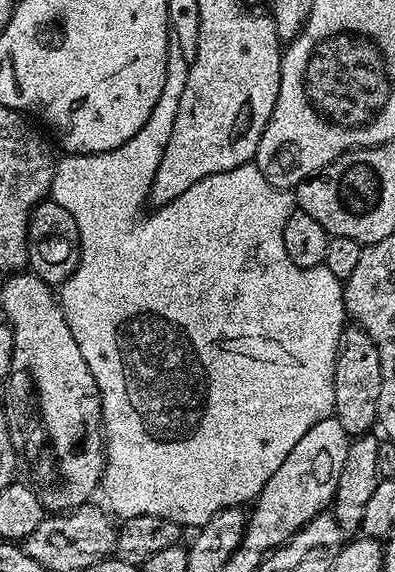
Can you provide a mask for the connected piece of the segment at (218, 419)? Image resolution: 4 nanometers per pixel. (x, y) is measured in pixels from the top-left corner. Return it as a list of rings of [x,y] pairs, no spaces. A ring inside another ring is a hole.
[[[173,38],[168,44],[167,78],[164,88],[151,112],[151,117],[143,124],[133,138],[129,138],[123,146],[115,150],[100,152],[95,155],[79,155],[70,153],[56,161],[53,170],[52,190],[50,197],[59,202],[59,206],[70,211],[79,228],[80,262],[79,266],[59,288],[59,303],[67,318],[67,326],[71,326],[71,334],[75,334],[75,342],[79,342],[79,350],[83,353],[83,362],[91,370],[95,382],[101,391],[101,415],[103,417],[105,437],[105,474],[103,492],[109,499],[107,508],[114,517],[122,521],[130,520],[143,514],[151,514],[155,518],[167,518],[186,529],[196,530],[206,524],[215,514],[224,508],[236,508],[248,505],[257,499],[257,495],[267,486],[267,480],[283,466],[283,458],[295,450],[299,438],[315,426],[315,422],[328,420],[334,415],[335,406],[335,362],[341,350],[341,338],[347,327],[345,314],[345,289],[343,282],[331,274],[326,268],[300,268],[291,262],[287,254],[287,246],[283,246],[283,226],[287,226],[287,218],[295,210],[295,196],[292,191],[276,188],[267,182],[267,178],[259,171],[256,163],[250,162],[223,174],[211,174],[191,190],[189,196],[179,194],[173,206],[173,220],[169,220],[169,212],[161,206],[148,216],[141,216],[147,206],[150,186],[153,185],[159,162],[162,161],[167,141],[174,126],[175,114],[178,112],[179,98],[187,82],[189,62],[183,58],[180,41]],[[161,220],[169,220],[173,228],[169,228],[169,236],[157,244],[151,236],[157,236],[157,228],[161,228]],[[142,412],[149,419],[149,428],[133,428],[137,415]]]

